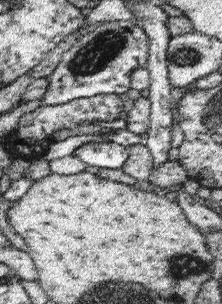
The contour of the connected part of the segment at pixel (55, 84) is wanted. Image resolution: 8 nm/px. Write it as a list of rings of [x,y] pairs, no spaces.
[[[116,20],[96,24],[84,31],[75,44],[62,55],[62,61],[48,76],[42,106],[58,106],[75,98],[97,94],[126,94],[132,88],[131,74],[137,68],[147,68],[148,36],[134,21]]]

